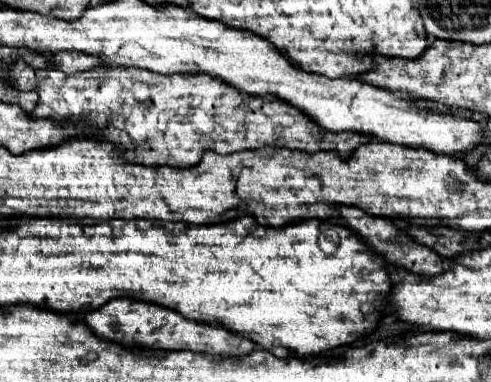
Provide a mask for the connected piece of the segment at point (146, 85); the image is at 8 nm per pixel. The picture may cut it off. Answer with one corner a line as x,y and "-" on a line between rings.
93,68
89,72
77,72
67,76
61,70
45,70
45,80
37,88
39,102
33,118
49,118
53,122
65,120
83,120
89,128
97,122
99,134
103,140
109,140
117,146
125,148
125,158
137,160
141,164
171,164
171,166
193,166
201,162
205,150
213,150
217,154
229,154
239,150
259,150
265,146
289,148
299,152
335,152
343,160
349,160
353,150
367,144
371,138
357,132
329,132
315,124
301,110
283,102
277,96
245,96
243,92
233,92
229,84
221,84
213,80
213,76
201,74
171,74
161,76
141,68

